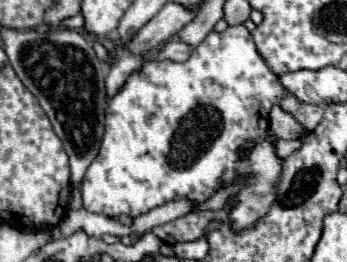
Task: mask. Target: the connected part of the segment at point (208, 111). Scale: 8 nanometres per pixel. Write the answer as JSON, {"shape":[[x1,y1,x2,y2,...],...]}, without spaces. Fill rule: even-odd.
{"shape":[[234,25,220,33,210,31,184,63,146,61,126,79,122,89,108,99,102,147,82,181,84,209,108,217,138,217,170,199,194,199,194,203,204,203,218,189,244,179,244,185,232,195,234,205,228,207,228,219,234,231,254,227,258,219,266,217,266,211,278,197,276,185,282,177,282,159,276,155,274,143,266,139,266,113,286,95,286,87,278,83,278,75,270,71,244,25],[246,143,254,143,254,147,246,151]]}

